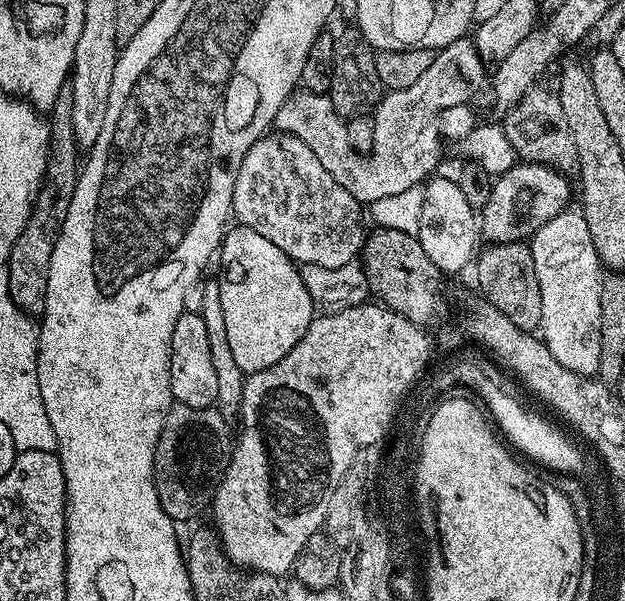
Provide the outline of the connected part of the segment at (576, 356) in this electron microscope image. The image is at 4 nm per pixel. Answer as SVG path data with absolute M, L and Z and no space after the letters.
M575 208L562 210L557 216L553 216L553 220L546 222L536 234L531 235L529 245L533 256L533 268L537 268L537 284L541 288L541 324L539 330L543 343L549 348L549 352L553 352L553 356L557 356L557 360L561 360L561 364L565 364L565 368L584 376L598 375L599 357L601 356L601 284L605 270L597 256L597 248L593 248L593 236L589 236L589 224L585 224L585 216Z

